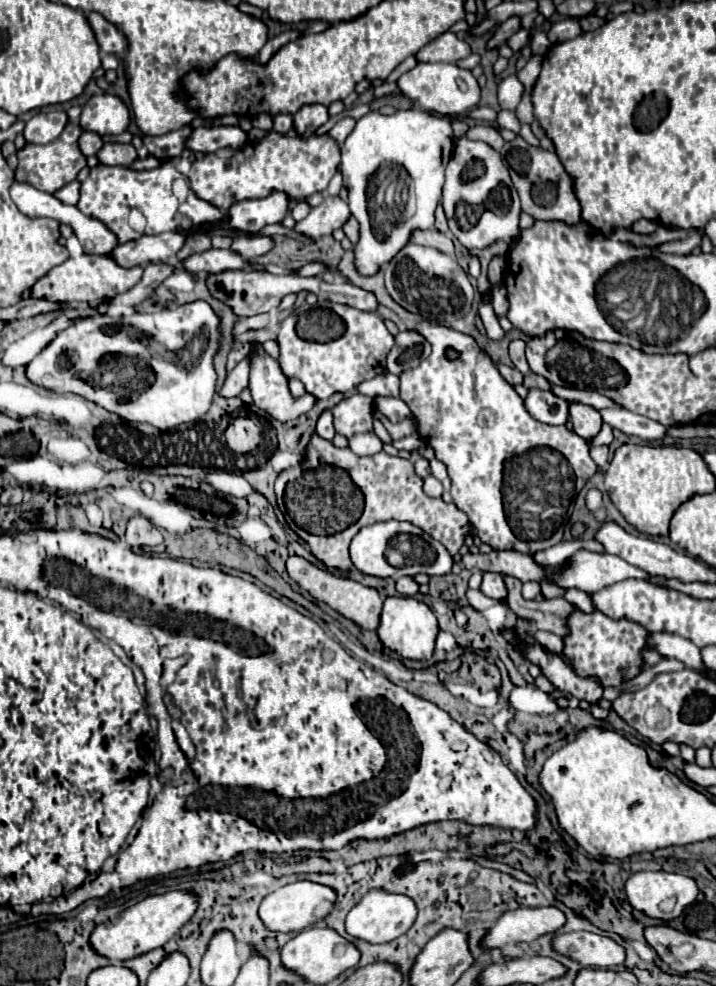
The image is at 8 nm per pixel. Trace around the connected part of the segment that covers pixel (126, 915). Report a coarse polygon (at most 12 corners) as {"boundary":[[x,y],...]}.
{"boundary":[[190,892],[150,896],[90,936],[116,962],[164,946],[196,912]]}

